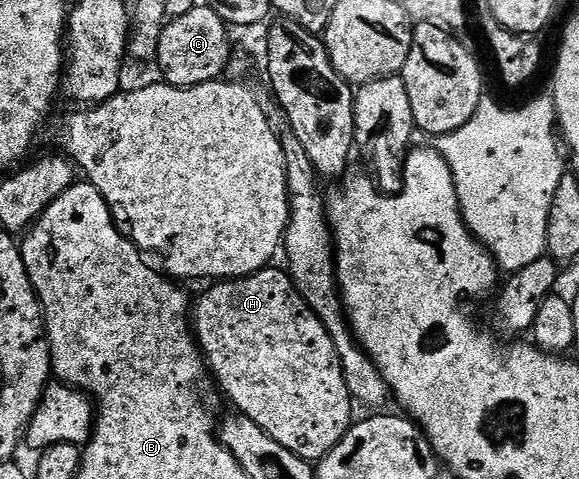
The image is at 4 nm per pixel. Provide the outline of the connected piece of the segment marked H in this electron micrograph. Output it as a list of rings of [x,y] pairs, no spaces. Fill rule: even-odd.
[[[269,265],[242,279],[217,282],[194,303],[194,334],[211,374],[216,375],[239,414],[250,417],[278,445],[298,457],[319,461],[330,454],[334,445],[352,426],[354,400],[348,392],[344,370],[330,333],[296,290],[287,270]]]

